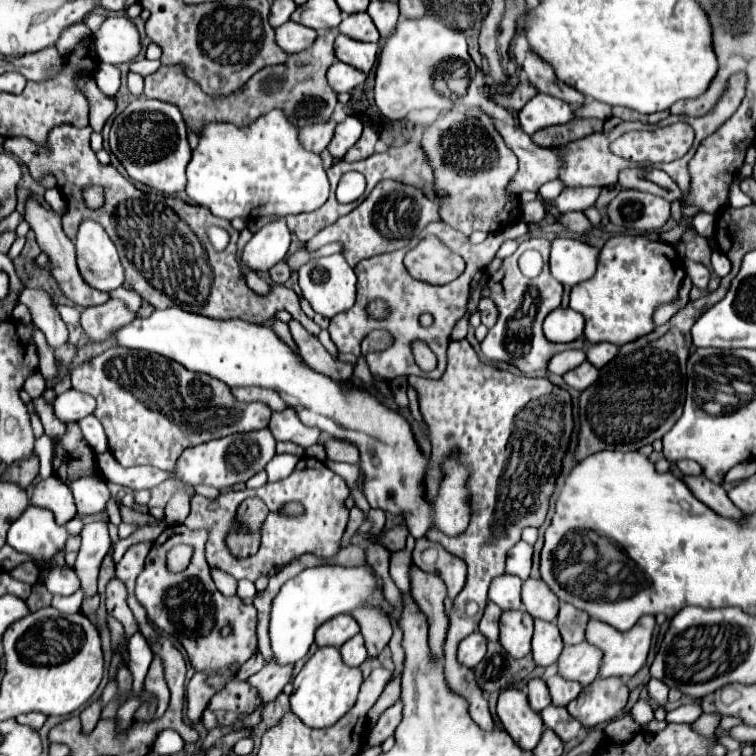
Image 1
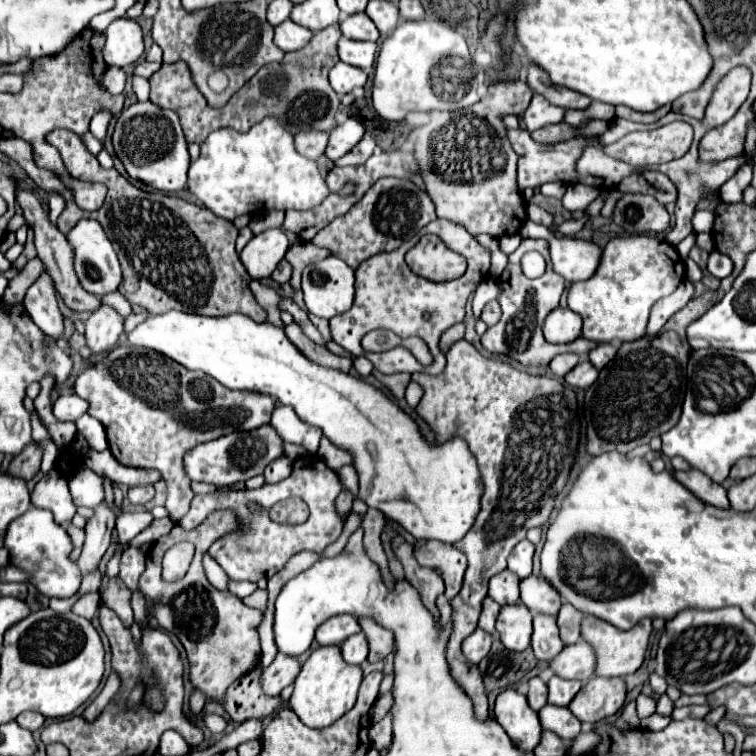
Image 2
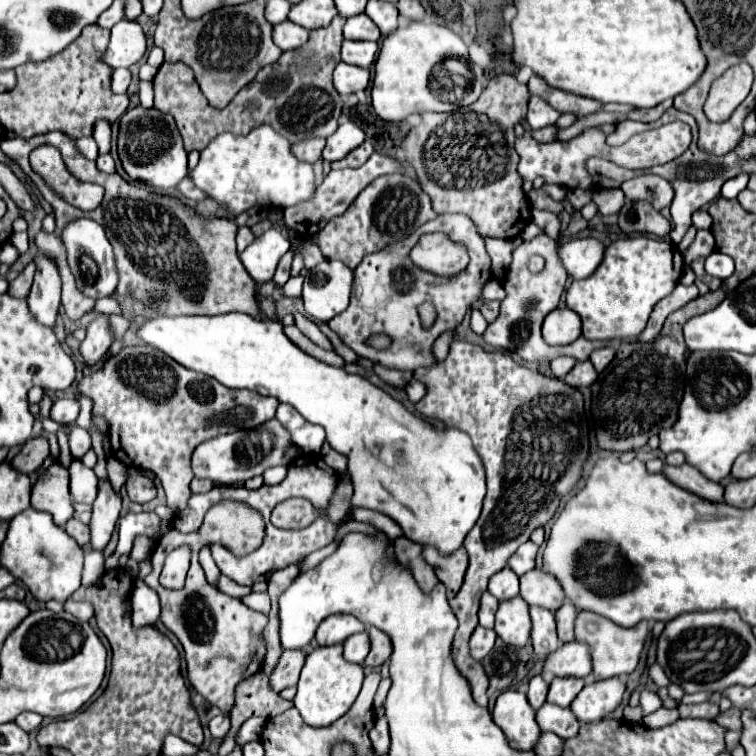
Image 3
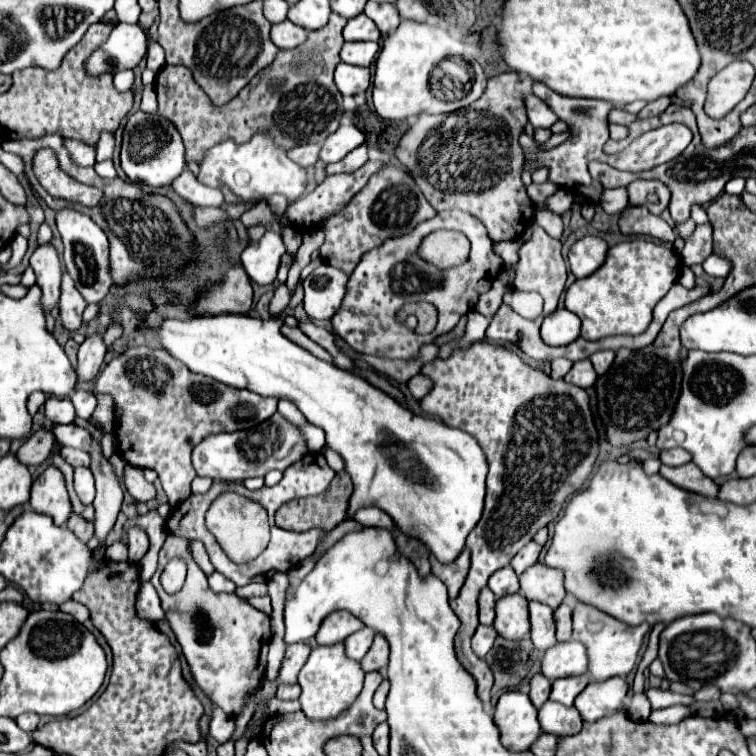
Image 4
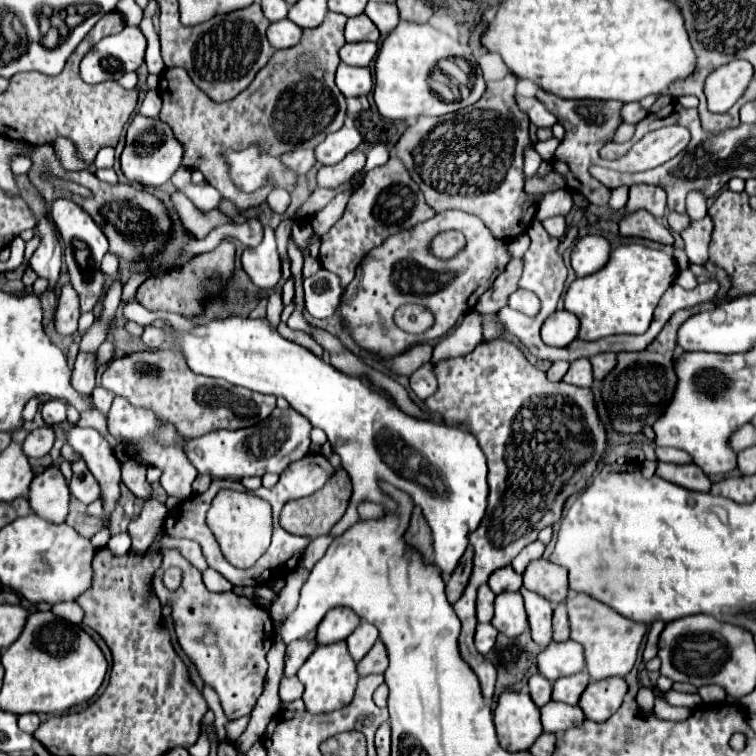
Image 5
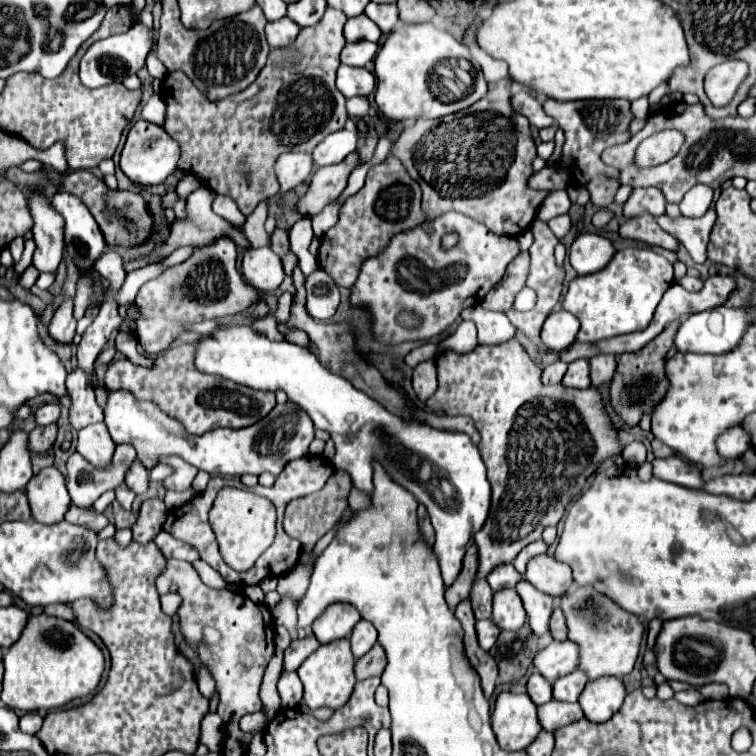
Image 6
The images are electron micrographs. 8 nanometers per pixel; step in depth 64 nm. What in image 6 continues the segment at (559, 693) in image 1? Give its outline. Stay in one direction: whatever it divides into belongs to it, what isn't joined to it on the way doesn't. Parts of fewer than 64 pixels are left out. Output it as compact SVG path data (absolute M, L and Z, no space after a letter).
M576 670L568 676L562 676L552 686L554 698L562 700L562 702L578 702L578 696L584 690L586 682L588 682L588 676L584 676L584 672L580 672L580 670Z

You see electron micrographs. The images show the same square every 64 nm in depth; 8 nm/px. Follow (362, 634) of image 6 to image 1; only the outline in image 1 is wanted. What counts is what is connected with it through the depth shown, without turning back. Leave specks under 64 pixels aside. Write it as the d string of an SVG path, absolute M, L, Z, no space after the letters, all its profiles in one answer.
M356 634L354 638L350 638L342 648L340 648L342 660L348 666L360 666L366 660L366 648L364 648L364 640L362 634Z

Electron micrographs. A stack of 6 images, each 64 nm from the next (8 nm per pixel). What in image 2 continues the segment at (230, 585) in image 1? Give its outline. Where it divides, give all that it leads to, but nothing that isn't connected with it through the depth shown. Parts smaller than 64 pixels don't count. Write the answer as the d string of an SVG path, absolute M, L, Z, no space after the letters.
M208 554L204 556L204 568L206 568L206 576L208 576L208 580L210 580L210 584L212 584L214 588L218 588L218 590L228 590L228 582L230 582L228 574L226 574Z

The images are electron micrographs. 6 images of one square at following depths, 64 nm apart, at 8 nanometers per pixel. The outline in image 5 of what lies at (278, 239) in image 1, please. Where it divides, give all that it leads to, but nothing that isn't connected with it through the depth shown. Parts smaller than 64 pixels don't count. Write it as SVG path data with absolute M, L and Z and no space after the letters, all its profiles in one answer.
M272 228L264 230L264 240L242 254L242 268L258 288L274 288L280 280L280 256Z

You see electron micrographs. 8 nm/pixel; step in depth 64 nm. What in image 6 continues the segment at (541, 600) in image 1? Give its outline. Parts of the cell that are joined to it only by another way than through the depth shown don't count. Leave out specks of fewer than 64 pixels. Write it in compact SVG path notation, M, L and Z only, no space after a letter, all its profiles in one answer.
M548 554L534 556L528 562L524 576L536 590L546 592L548 596L554 596L554 598L560 598L572 584L572 572L568 564L562 564Z

